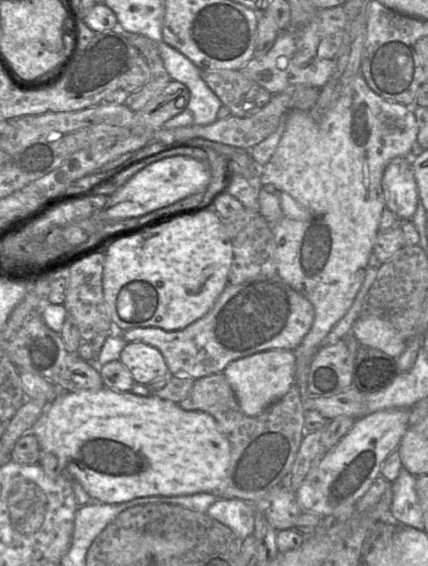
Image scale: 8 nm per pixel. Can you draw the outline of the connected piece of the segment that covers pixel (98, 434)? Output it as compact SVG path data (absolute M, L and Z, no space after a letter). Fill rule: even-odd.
M102 386L96 390L77 390L74 392L62 391L59 396L49 403L32 428L38 440L40 450L54 454L60 463L64 474L78 481L86 493L104 504L117 504L140 497L175 497L192 495L196 493L216 494L218 487L228 477L231 460L231 447L227 437L218 427L215 419L206 412L187 411L170 400L162 400L155 396L139 396L137 394Z

